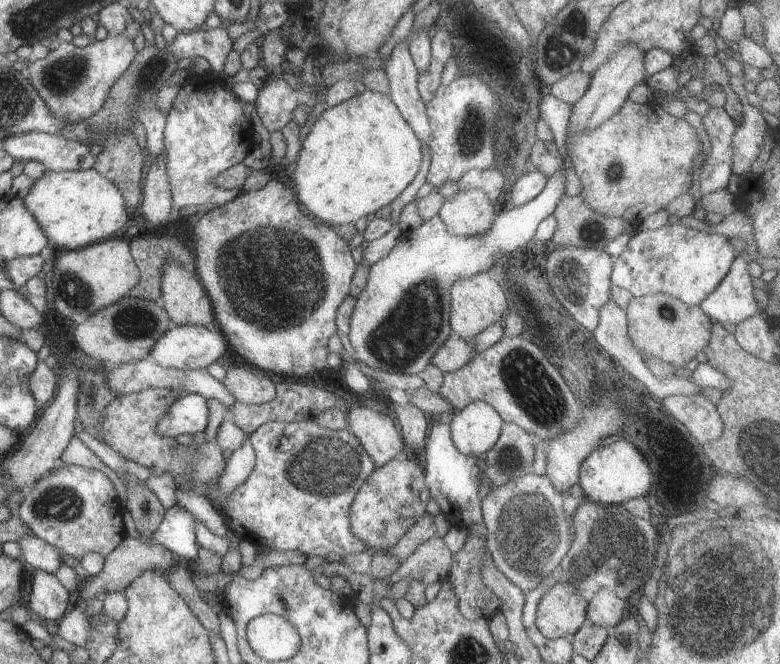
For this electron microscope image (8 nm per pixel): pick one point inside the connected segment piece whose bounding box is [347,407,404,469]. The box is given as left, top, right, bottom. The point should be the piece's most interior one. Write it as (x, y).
(378, 435)

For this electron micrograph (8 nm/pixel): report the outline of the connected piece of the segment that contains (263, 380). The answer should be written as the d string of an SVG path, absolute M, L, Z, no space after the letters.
M252 366L228 367L222 384L227 386L236 401L247 405L261 405L276 398L276 379Z

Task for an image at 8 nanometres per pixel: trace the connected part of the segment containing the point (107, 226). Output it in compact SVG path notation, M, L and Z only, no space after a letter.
M96 169L45 171L23 198L26 207L42 226L47 239L58 250L76 250L116 234L126 226L128 214L123 194Z

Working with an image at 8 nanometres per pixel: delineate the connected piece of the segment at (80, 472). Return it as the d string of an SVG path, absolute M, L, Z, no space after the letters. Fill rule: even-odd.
M62 465L25 492L16 514L36 537L53 544L62 555L81 559L86 553L106 557L123 541L124 512L116 487L106 474L78 465Z

